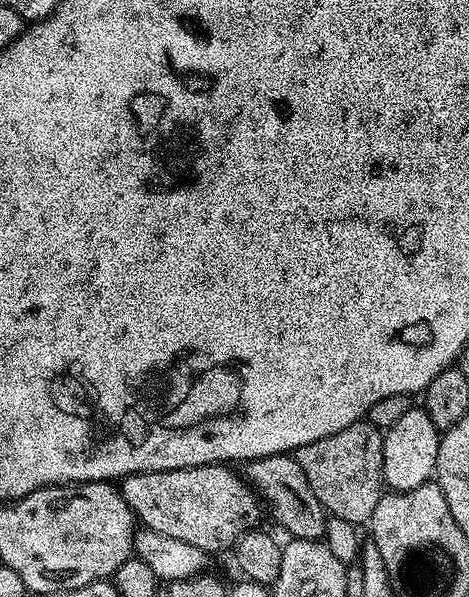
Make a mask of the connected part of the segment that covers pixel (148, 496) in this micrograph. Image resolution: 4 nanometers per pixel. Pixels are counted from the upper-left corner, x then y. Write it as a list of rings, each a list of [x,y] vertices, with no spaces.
[[[207,463],[204,467],[149,471],[121,480],[120,490],[145,530],[188,541],[196,549],[213,553],[233,548],[240,536],[259,526],[262,511],[264,515],[257,490],[239,472],[238,476],[230,470],[234,469]]]

